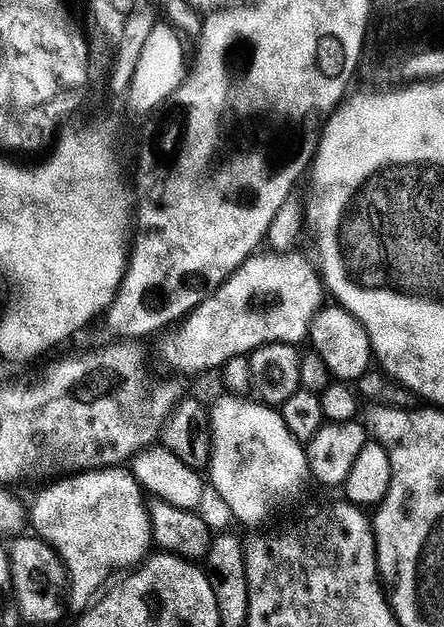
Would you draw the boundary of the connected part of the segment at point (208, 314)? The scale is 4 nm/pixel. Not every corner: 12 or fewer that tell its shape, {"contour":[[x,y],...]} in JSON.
{"contour":[[296,251],[251,255],[188,314],[200,374],[299,345],[323,307]]}

